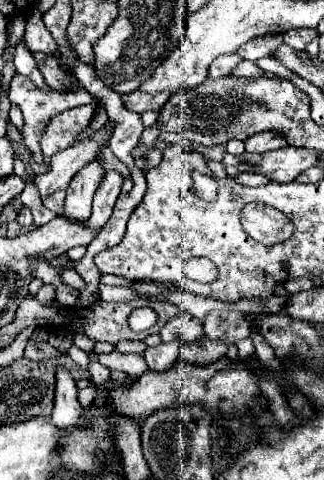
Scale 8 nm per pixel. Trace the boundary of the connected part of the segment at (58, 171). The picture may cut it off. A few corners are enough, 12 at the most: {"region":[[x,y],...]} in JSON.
{"region":[[114,122],[52,156],[50,172],[34,178],[40,196],[68,184],[108,144]]}

